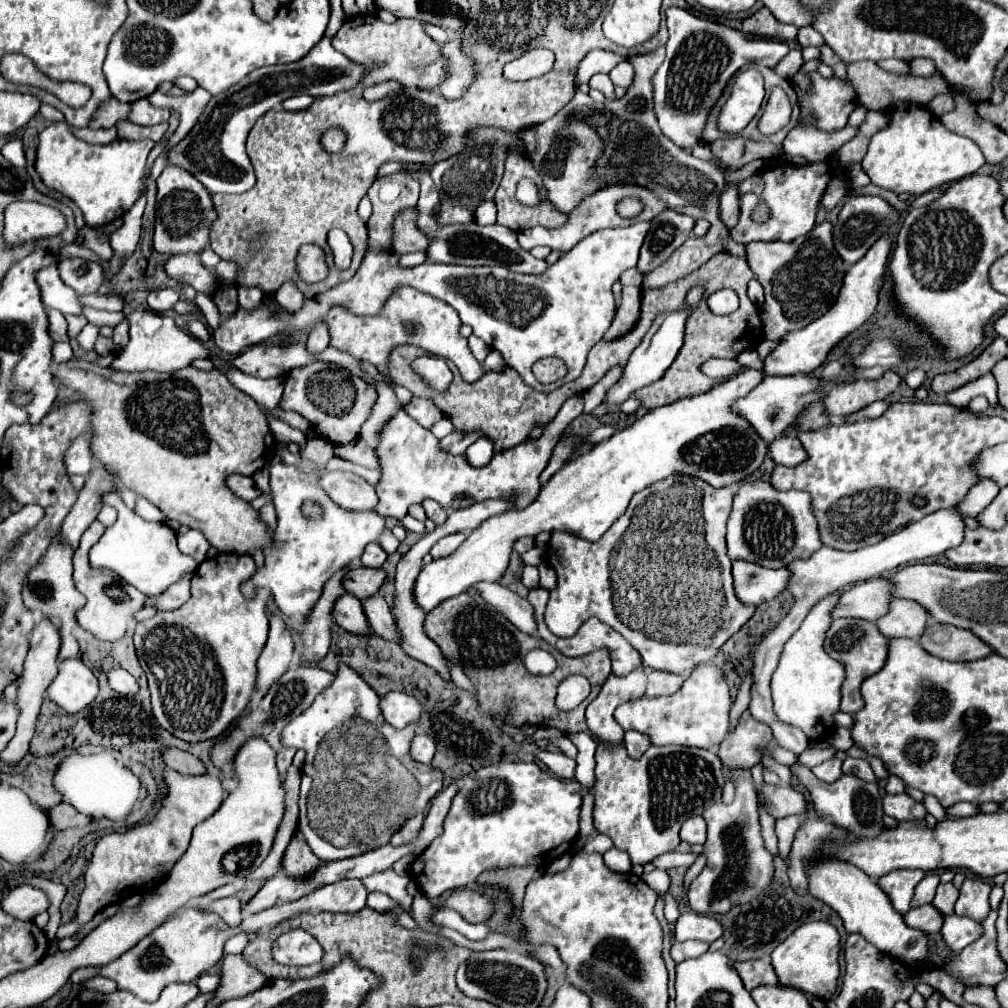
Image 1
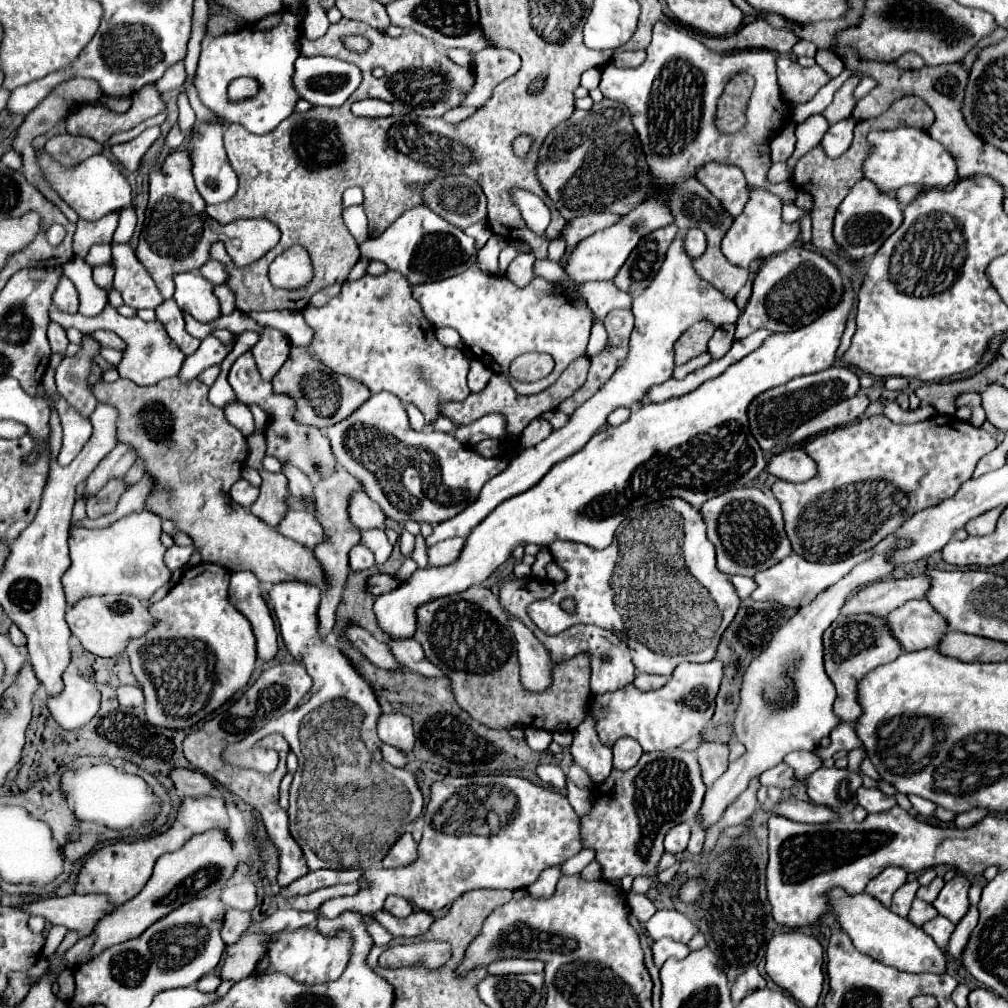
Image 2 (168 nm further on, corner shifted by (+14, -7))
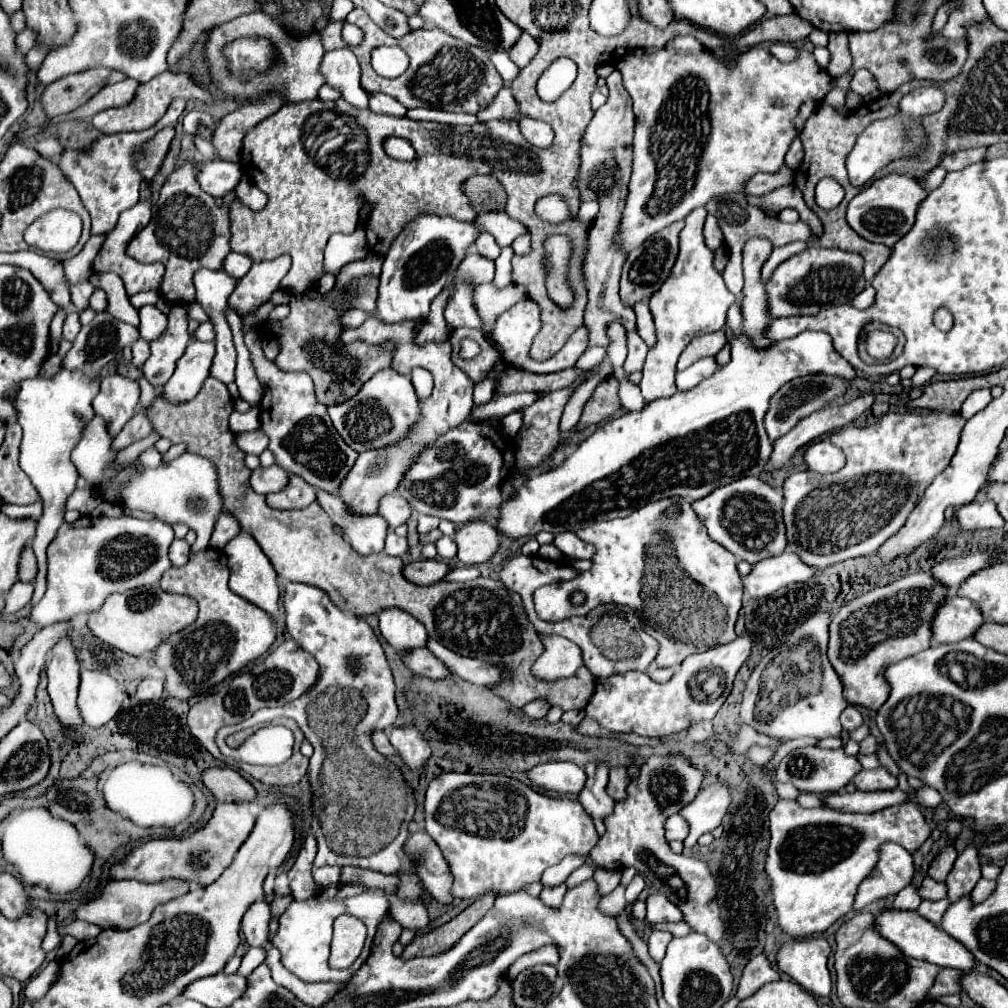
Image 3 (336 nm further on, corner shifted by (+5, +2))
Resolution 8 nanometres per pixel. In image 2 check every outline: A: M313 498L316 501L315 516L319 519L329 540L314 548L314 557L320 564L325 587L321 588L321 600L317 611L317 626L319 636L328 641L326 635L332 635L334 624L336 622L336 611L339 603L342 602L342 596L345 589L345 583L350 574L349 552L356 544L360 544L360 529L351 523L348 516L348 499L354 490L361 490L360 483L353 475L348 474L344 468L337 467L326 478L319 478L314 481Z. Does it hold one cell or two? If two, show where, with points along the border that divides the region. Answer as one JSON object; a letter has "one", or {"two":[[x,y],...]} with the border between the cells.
{"A":"one"}

